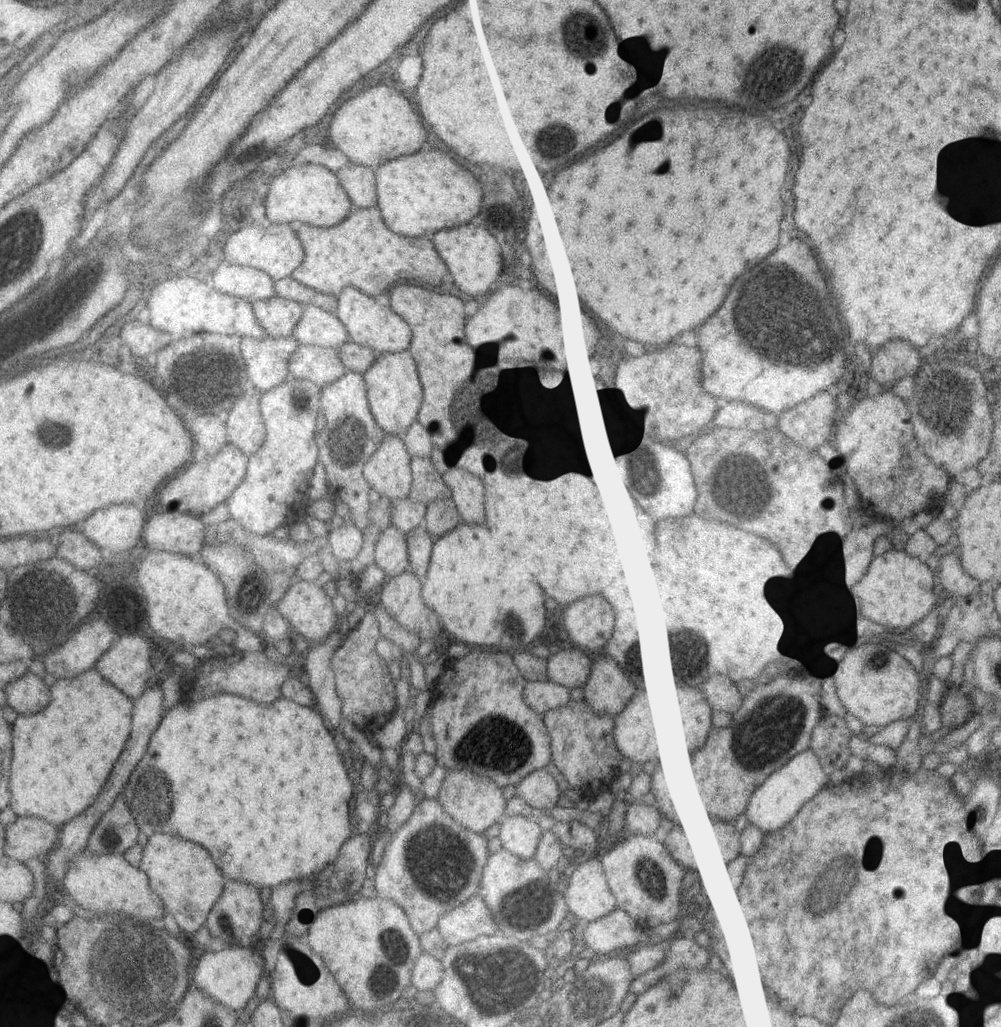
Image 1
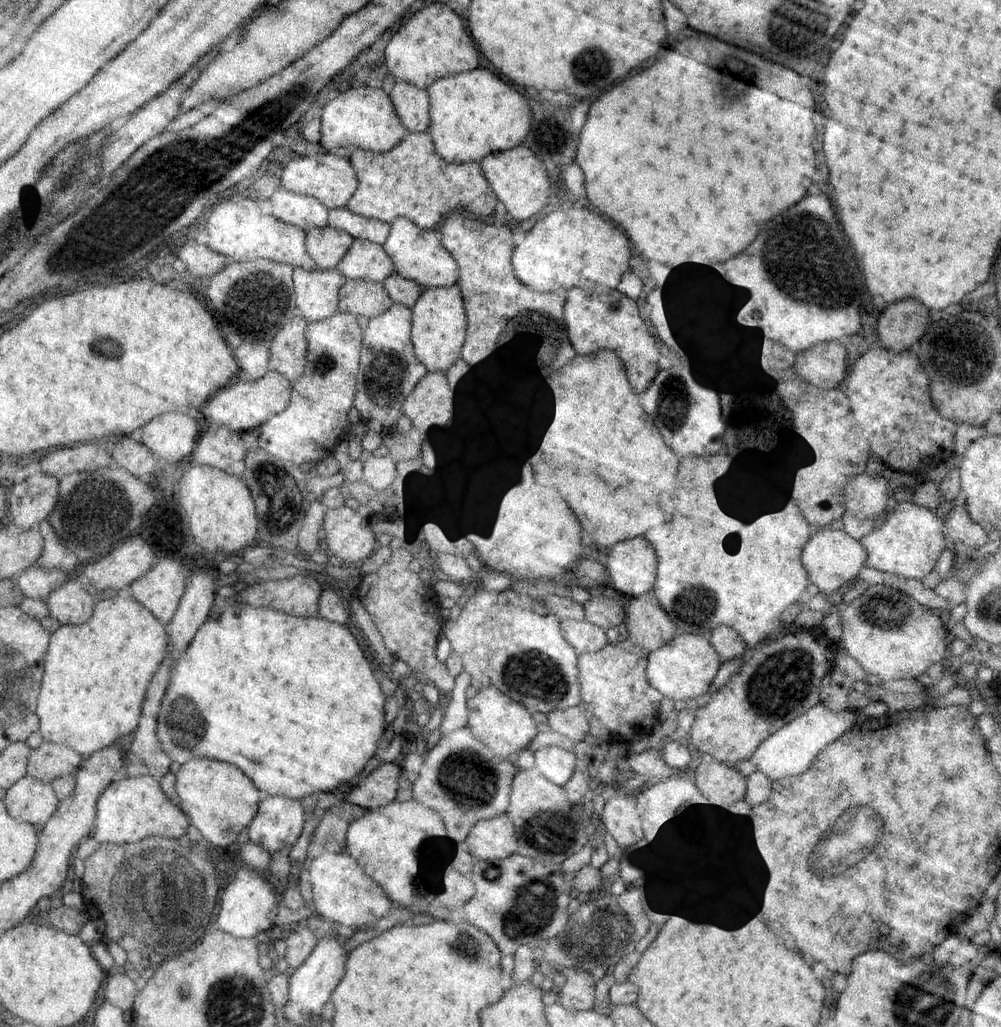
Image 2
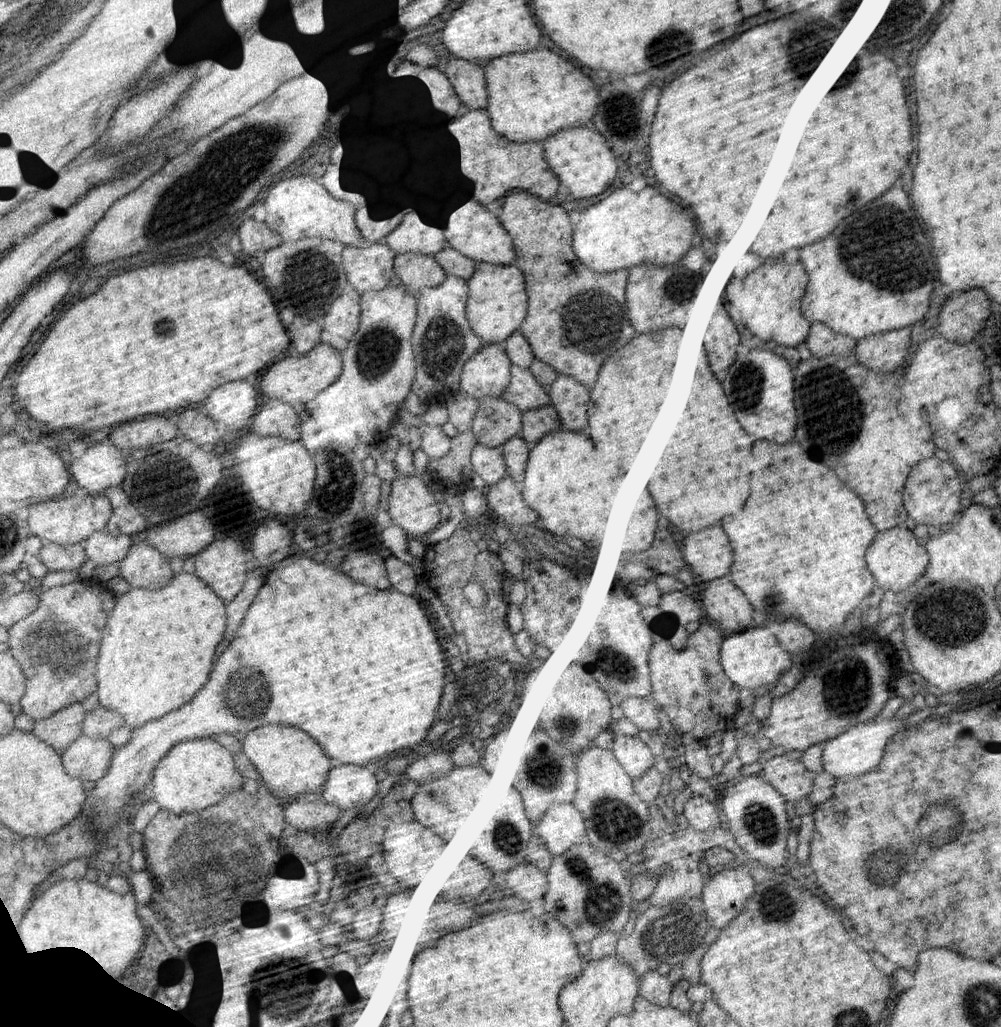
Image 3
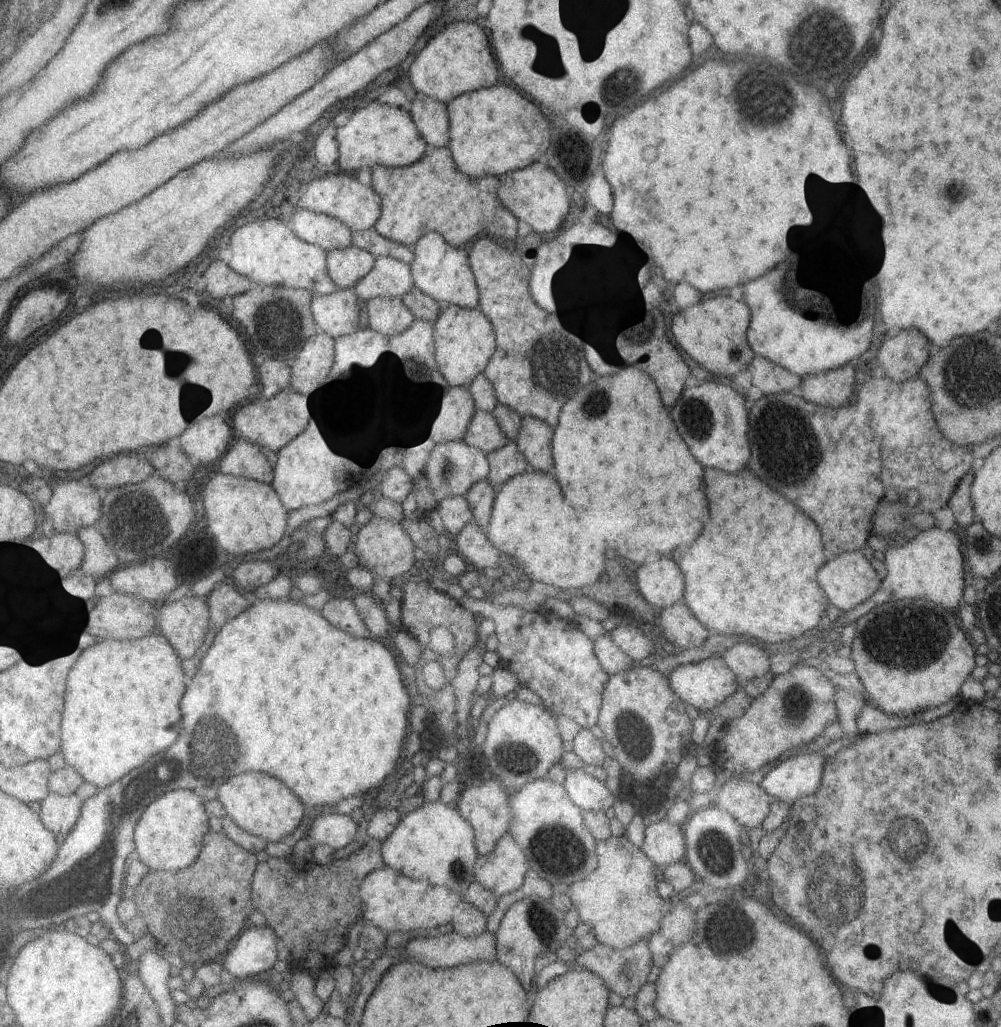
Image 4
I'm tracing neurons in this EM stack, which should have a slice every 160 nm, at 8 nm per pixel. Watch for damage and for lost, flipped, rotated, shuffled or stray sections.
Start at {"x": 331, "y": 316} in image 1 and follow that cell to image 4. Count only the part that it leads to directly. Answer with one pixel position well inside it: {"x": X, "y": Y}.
{"x": 390, "y": 279}

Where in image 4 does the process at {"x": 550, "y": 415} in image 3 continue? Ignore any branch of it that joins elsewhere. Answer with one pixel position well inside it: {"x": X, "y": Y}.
{"x": 508, "y": 462}

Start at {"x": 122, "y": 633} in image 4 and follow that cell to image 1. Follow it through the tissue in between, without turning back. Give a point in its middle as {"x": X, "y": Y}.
{"x": 28, "y": 694}

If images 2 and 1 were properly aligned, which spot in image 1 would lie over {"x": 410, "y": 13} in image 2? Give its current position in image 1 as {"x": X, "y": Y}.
{"x": 348, "y": 92}

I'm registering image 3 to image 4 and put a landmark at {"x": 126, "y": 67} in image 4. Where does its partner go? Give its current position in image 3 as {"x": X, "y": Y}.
{"x": 169, "y": 23}

